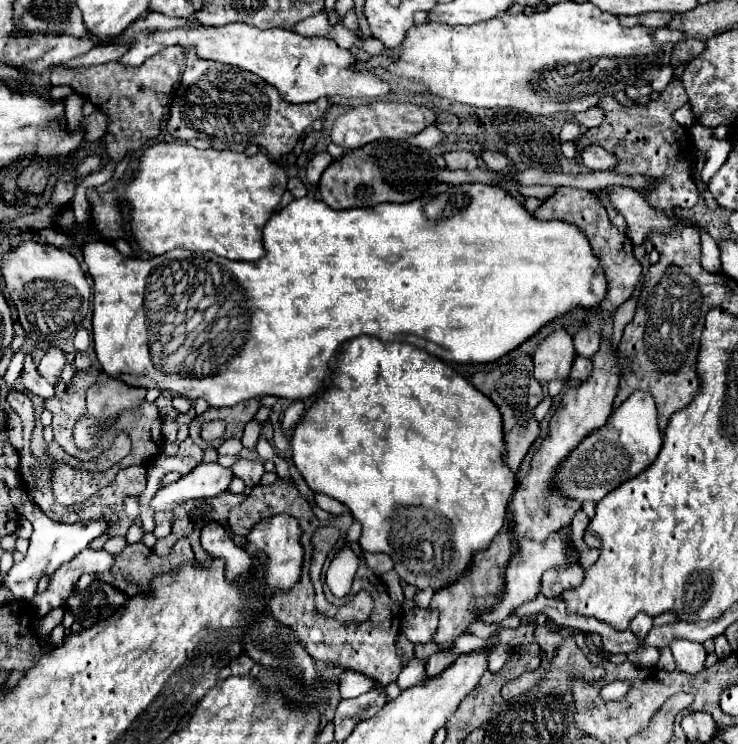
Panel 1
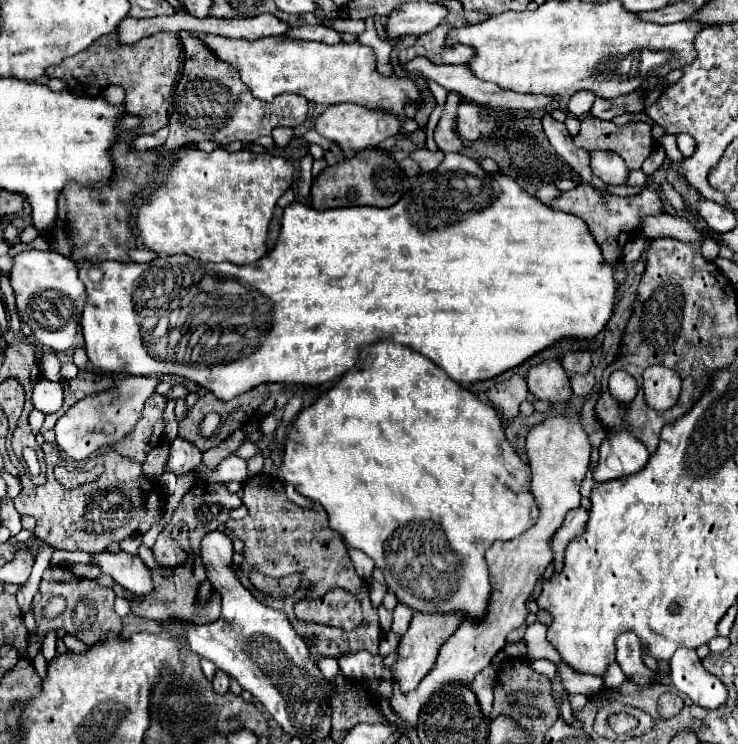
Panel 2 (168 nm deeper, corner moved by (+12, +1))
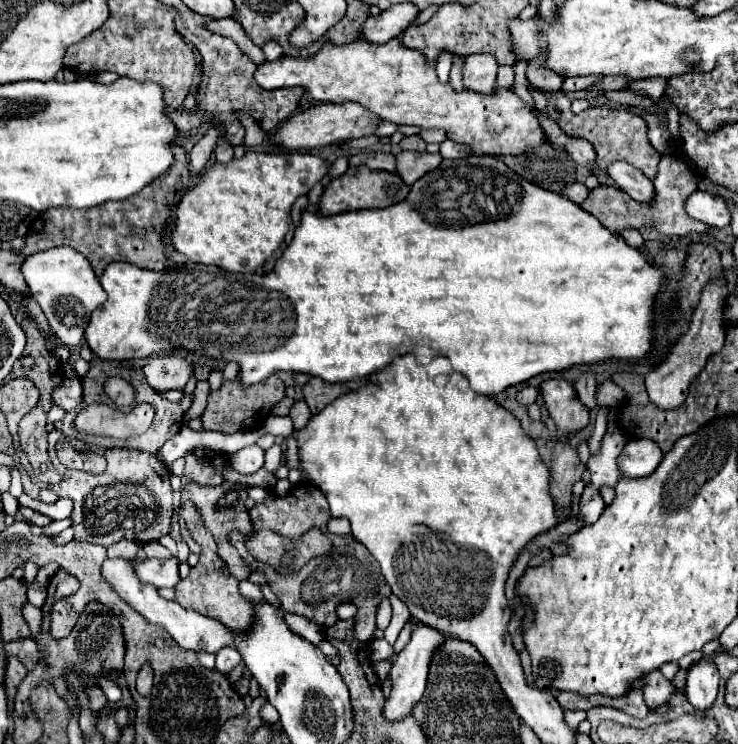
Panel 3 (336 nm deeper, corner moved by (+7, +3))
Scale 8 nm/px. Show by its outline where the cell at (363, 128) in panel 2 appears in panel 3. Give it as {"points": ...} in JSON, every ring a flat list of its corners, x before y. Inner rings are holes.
{"points":[[353,101,321,103,317,107,311,107,299,115,291,117,271,139,275,143,285,145,287,149,315,149,315,147,337,143,337,141,341,143,347,139,361,139,361,137,375,135,379,125,381,125,381,119,373,117,373,113,369,113,359,103,353,103]]}

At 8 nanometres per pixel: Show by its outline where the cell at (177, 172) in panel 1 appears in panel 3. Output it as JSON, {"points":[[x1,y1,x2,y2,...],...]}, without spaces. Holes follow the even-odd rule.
{"points":[[249,151,241,159,231,159,229,163,213,163,207,167,197,183,185,191,175,207,175,229,171,233,171,245,183,253,193,263,217,265,233,273,255,273,281,245,285,233,289,231,289,211,295,199,321,181,329,171,329,163,315,155,301,153,263,153]]}

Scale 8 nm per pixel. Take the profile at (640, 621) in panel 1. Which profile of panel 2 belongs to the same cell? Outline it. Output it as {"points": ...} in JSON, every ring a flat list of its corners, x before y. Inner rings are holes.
{"points":[[630,631,624,635,620,635,616,639,616,661,620,665,620,669,624,671,624,675,636,683,638,687,648,687,656,681,656,675,644,665,642,661,642,653,640,653,640,641,636,635,632,635]]}

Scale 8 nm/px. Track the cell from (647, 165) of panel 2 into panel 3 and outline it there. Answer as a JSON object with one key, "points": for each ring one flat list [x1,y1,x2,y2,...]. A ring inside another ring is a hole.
{"points":[[613,161,607,167,607,175,621,191,625,191,635,201,643,203,653,199,653,193,655,193,653,181,645,177,639,169,633,169,633,165,629,165,627,161]]}

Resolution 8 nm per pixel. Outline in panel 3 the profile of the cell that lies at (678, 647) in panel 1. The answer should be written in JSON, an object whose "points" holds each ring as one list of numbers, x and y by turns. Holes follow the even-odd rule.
{"points":[[699,659,697,663,693,663,687,671,687,685,685,685,689,703,695,709,703,711,713,705,717,691,719,691,717,667,705,659]]}

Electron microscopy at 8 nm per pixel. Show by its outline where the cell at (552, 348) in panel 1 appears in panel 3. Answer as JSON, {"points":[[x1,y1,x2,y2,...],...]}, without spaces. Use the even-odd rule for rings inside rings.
{"points":[[547,379,541,383,541,395,549,415,563,433,573,433,589,423,589,409,579,401,573,385,565,379]]}

